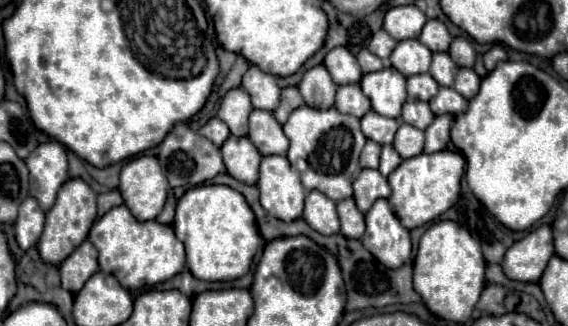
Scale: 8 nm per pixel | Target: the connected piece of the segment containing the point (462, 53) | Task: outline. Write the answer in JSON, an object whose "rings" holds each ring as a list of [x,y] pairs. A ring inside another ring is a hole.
{"rings":[[[465,37],[453,39],[453,43],[449,47],[449,55],[459,67],[473,67],[473,63],[475,63],[475,49],[473,49],[471,41],[467,41]]]}

